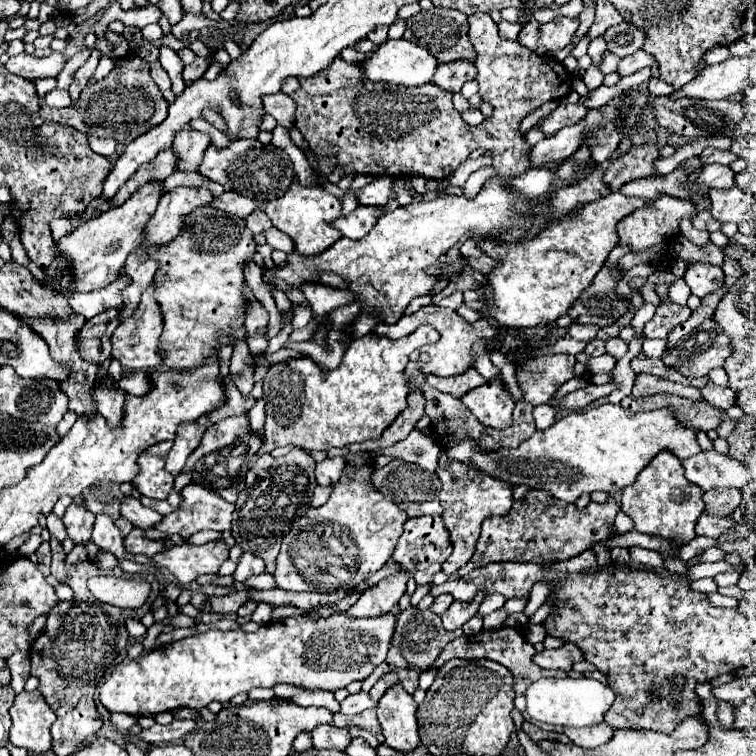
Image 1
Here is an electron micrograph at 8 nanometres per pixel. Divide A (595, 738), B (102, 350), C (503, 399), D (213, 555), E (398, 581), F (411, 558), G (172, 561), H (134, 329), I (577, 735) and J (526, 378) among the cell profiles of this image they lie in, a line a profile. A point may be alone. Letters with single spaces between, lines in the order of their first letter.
A I
B
C
D G
E
F
H
J

